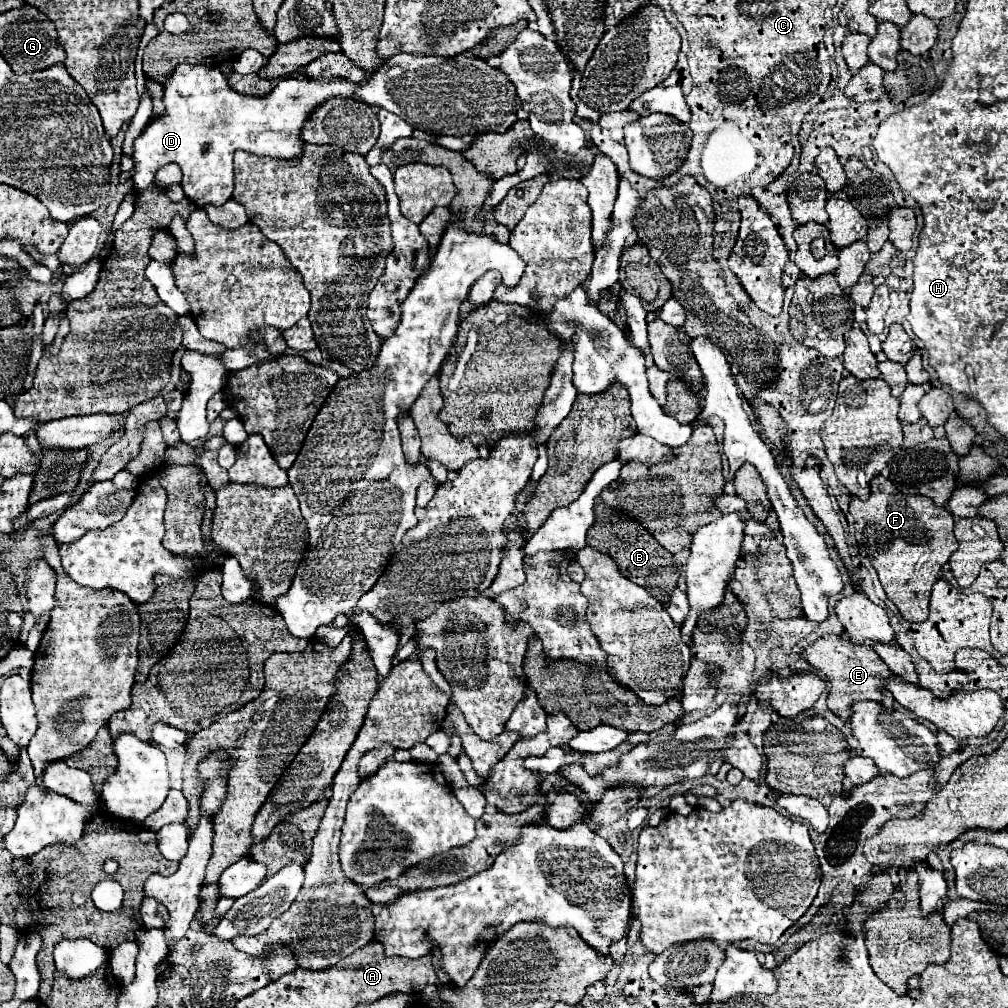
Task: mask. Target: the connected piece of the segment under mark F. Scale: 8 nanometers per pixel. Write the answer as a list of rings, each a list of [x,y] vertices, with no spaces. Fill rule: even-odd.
[[[873,478],[871,496],[865,502],[851,502],[849,512],[855,518],[859,552],[871,560],[887,598],[907,622],[925,622],[929,616],[931,586],[943,564],[959,546],[953,536],[955,518],[925,496],[893,494],[889,482],[883,478]]]

